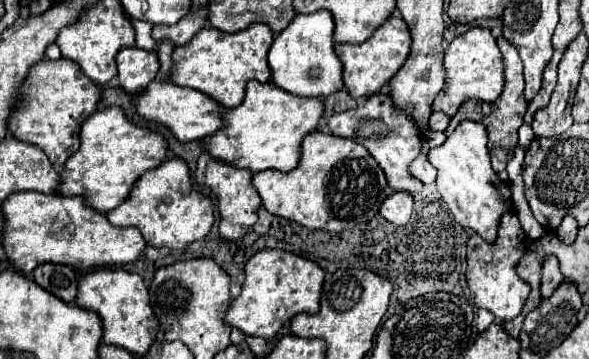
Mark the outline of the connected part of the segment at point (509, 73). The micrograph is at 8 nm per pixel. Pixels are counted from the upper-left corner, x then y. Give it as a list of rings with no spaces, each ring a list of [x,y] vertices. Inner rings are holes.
[[[498,36],[498,46],[500,46],[502,56],[504,56],[504,74],[506,74],[504,92],[492,104],[486,104],[486,102],[480,102],[480,100],[466,100],[458,108],[454,120],[456,120],[456,126],[460,122],[464,122],[464,120],[474,120],[474,122],[480,122],[480,124],[486,126],[486,130],[488,130],[488,150],[490,150],[490,156],[492,156],[492,168],[496,172],[502,172],[506,168],[508,160],[512,158],[514,148],[518,144],[518,128],[522,126],[522,118],[524,118],[524,112],[526,112],[528,102],[524,100],[522,62],[520,62],[520,56],[518,56],[516,48],[512,44],[508,44],[508,40],[504,40],[502,36]]]

